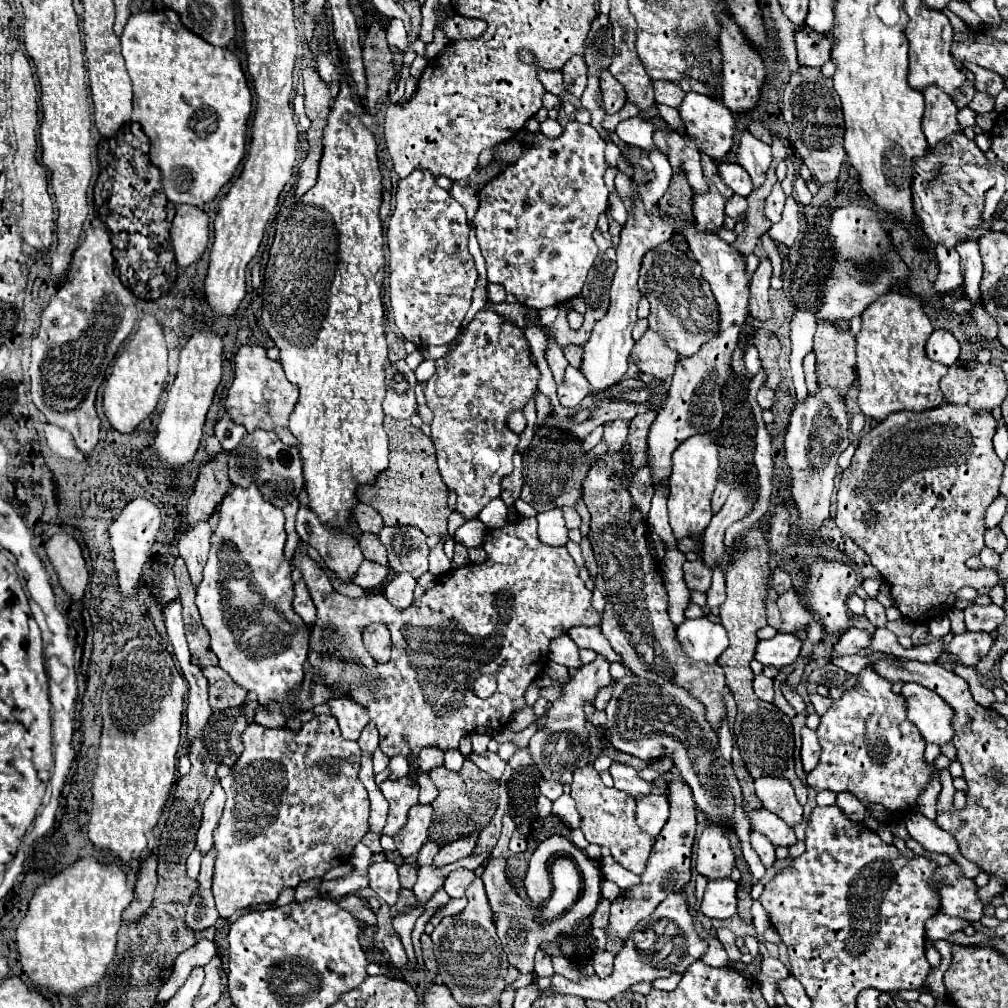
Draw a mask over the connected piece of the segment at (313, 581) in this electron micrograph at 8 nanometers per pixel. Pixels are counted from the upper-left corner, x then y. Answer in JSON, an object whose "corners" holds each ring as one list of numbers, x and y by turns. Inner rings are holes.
{"corners":[[518,518,516,522,508,522,504,524,502,528,496,528,496,530,488,530,486,534,486,542,484,542,484,550,486,550,486,556,488,560,482,562,482,564,474,564,474,566,462,566,462,568,456,568,456,570,450,570,446,574,442,574,436,582,436,586,432,590,426,590,420,598,416,598,412,602,412,606,408,608,396,608,394,604,390,604,390,600,386,596,382,596,382,592,370,592,362,598,348,598,340,592,336,592,328,580,328,576,322,572,322,568,306,554,306,548,298,548,296,554,294,554,294,566,298,566,302,570,302,578,310,590,310,596,316,604,316,610,318,610,318,618,316,618,316,624,310,628,310,650,308,650,308,664,318,670,324,678,326,678,326,684,332,684,332,688,342,688,346,692,346,696,364,706,366,708,366,714,370,718,370,722,378,728,380,732,380,750,392,758,392,756,404,756,408,758,408,762,418,762,418,754,422,752,422,748,440,748,442,752,448,752,450,748,458,748,460,746,460,740,466,736,466,734,472,734,476,728,490,728,494,732,500,732,510,720,512,716,524,708,524,690,544,672,544,666,546,666,546,660,548,660,548,650,550,650,550,642,556,638,556,636,562,636,566,634,570,628,574,626,598,626,600,624,600,614,590,606,590,600,592,600,592,592,584,586,584,582,580,580,578,576,578,566,576,562,572,560,572,556,568,554,568,550,564,546,550,546,550,544,544,544,540,538,538,538,538,522,536,518],[372,622,382,622,382,624,390,624,390,632,392,632,392,654,394,658,390,658,390,662,386,664,380,664,376,662,370,652,364,648,364,640,362,640,362,630,366,624,372,624],[480,674,492,674,496,676,498,680,498,690,490,696,490,698,478,698,474,694,474,682]]}

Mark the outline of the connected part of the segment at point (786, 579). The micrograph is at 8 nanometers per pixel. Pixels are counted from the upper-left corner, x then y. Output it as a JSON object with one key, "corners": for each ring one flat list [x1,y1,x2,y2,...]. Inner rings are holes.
{"corners":[[776,568,773,570,773,583,772,586,776,592,781,595,787,590,792,590,792,580,790,575,781,568]]}

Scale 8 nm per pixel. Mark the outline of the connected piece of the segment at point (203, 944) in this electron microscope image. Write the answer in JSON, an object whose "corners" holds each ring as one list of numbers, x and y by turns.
{"corners":[[198,940,192,948,188,948,186,952,182,952,176,962,174,962,174,968,172,968,172,976,168,978,168,982,160,988,156,1000,158,1002,168,1002,176,990,180,988,180,984,184,984,184,976,188,976,188,970,196,968,196,966,204,966,208,964,208,960,212,960,212,956,218,952,216,948,216,942,214,940]]}

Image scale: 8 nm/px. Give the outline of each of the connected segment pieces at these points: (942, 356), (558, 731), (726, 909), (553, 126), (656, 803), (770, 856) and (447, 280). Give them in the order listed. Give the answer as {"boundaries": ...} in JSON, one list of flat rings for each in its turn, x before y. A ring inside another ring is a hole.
{"boundaries":[[[934,330,926,342,926,354,934,362,950,366,960,356,960,342,948,330]],[[596,656,594,662,582,666,576,676,566,684,564,688,564,696,556,702,550,704,548,712,546,712,546,728,540,728,534,738,530,740,530,754,534,758,534,764,540,766,540,772,544,778,550,780,560,780,560,782,570,782,572,780,572,772,576,768,584,768,588,764,588,756,590,756,590,744,588,744,588,730,584,726,586,718,584,718,584,702,592,702,596,692,604,686,610,684,610,664,604,656]],[[732,878,710,880,700,906,702,914,710,918,730,918,732,914,736,914,736,890,738,882,734,882]],[[546,118,546,120,540,124,540,130,542,130,546,136,560,136,562,126,560,126,560,122,554,120,554,118]],[[652,786,650,794,640,794,636,798,638,806,636,806,636,822,638,826,648,832,650,836,660,834,660,830,664,828,666,820,668,820,668,798,666,794,662,794,658,790,658,786]],[[752,832,752,834,750,834,750,844,752,844,752,848,756,850,756,854,760,856,760,860,762,860,762,864,764,864,766,868,774,864,774,860,776,860,776,856,774,856,774,846,770,844,770,840,768,840,764,834]],[[414,170,410,176,398,182,394,214,390,216,388,232,390,250,390,304,394,322,406,340,412,340,418,348,450,344,470,308,472,292,476,286,478,272,468,252,468,220,466,210,436,184,436,176,428,170]]]}

